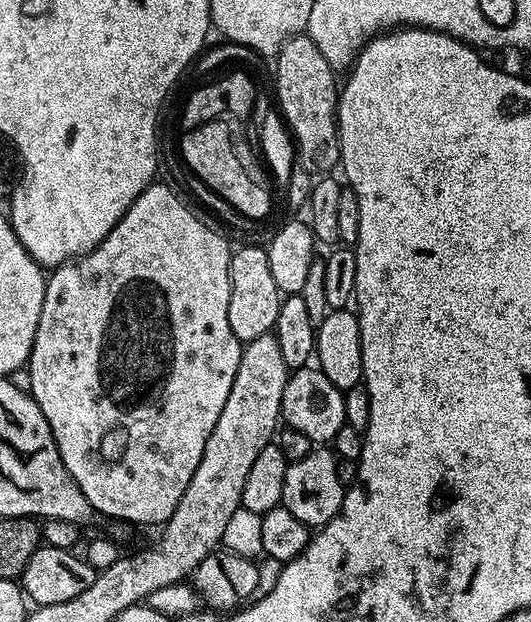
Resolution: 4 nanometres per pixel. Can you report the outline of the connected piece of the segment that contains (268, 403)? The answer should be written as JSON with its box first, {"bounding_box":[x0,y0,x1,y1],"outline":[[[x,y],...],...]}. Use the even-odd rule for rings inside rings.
{"bounding_box":[197,332,289,475],"outline":[[[274,332],[265,333],[243,345],[241,363],[237,367],[237,375],[233,379],[229,399],[225,399],[225,407],[221,407],[221,419],[217,419],[217,427],[213,427],[213,431],[209,435],[209,443],[205,443],[201,463],[197,463],[197,474],[205,474],[206,469],[220,469],[223,473],[242,475],[249,471],[249,467],[253,467],[253,459],[257,459],[257,455],[272,440],[273,434],[276,432],[275,424],[277,426],[280,424],[279,407],[288,376],[289,367],[281,355],[279,339]]]}

